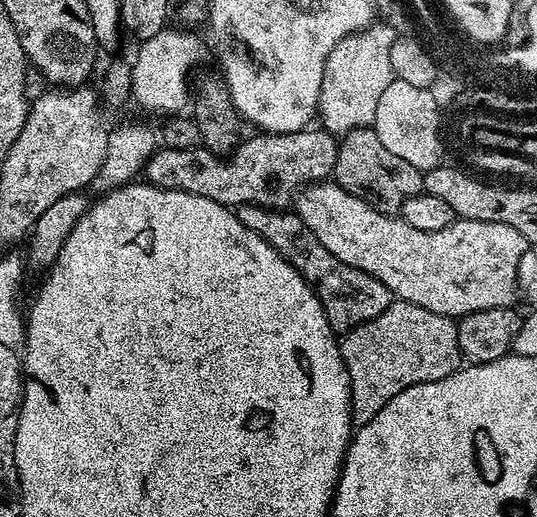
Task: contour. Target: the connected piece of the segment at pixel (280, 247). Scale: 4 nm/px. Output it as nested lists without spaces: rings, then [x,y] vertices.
[[[242,204],[235,207],[235,216],[256,234],[257,239],[277,254],[281,254],[297,272],[306,279],[313,292],[318,296],[322,308],[326,312],[326,320],[337,335],[343,336],[358,324],[366,324],[366,320],[374,320],[374,316],[382,316],[386,308],[394,300],[394,295],[382,280],[354,268],[350,264],[342,264],[334,252],[322,245],[322,240],[314,236],[305,226],[300,215],[288,208],[270,210],[258,204]]]

